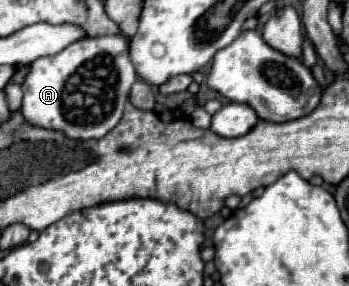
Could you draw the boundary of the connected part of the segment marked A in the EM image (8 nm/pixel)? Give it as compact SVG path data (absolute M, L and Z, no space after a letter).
M126 36L84 38L56 56L38 58L30 64L30 74L22 84L22 114L30 124L60 130L68 138L102 138L122 118L130 86L136 80L138 76L130 62Z

